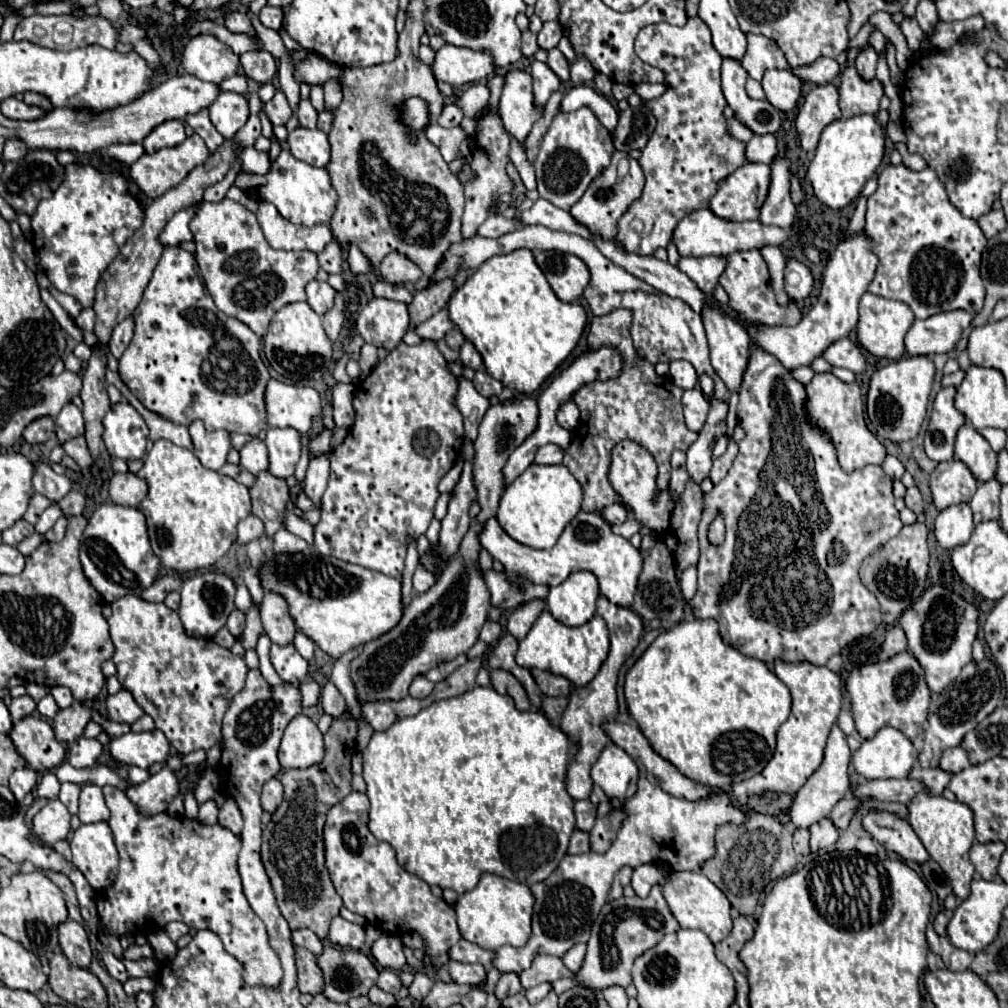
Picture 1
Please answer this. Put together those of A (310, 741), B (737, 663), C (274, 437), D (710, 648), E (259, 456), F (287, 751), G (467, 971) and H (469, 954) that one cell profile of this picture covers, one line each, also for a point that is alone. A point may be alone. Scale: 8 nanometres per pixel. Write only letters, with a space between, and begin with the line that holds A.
A F
B D
C
E
G
H

